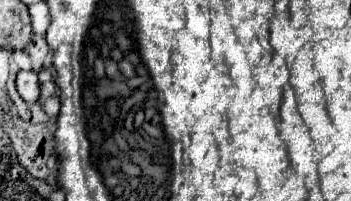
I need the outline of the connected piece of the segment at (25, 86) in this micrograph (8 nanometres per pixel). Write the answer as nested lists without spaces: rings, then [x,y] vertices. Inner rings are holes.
[[[18,72],[16,88],[18,88],[18,94],[28,104],[38,102],[38,98],[40,98],[40,84],[38,84],[38,74],[36,72]]]

